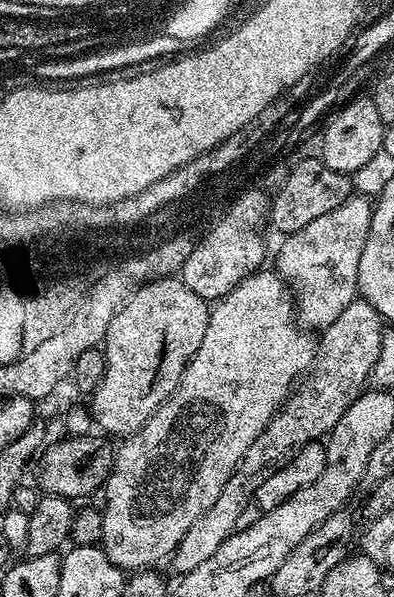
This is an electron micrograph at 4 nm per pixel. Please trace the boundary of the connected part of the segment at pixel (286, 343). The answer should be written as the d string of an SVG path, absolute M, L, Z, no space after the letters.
M266 270L255 271L253 275L240 281L240 285L232 288L223 299L213 304L208 321L208 333L204 333L204 341L200 341L200 349L196 349L196 353L190 358L190 363L184 369L173 395L158 406L156 413L152 413L150 420L136 434L125 436L121 440L122 448L114 451L114 469L107 477L104 488L106 507L101 508L103 535L100 546L108 558L117 567L121 567L123 572L133 573L139 569L150 569L158 565L154 563L160 562L161 559L162 562L169 560L180 545L184 533L188 533L188 529L192 529L192 524L208 509L212 509L212 505L216 505L216 497L220 497L224 485L228 485L228 477L232 477L232 473L238 470L238 464L242 462L248 449L252 449L252 441L256 441L256 437L264 433L267 425L274 420L274 414L282 410L282 404L290 398L299 380L313 368L316 358L315 336L296 322L296 304L286 280L278 274L277 270Z

